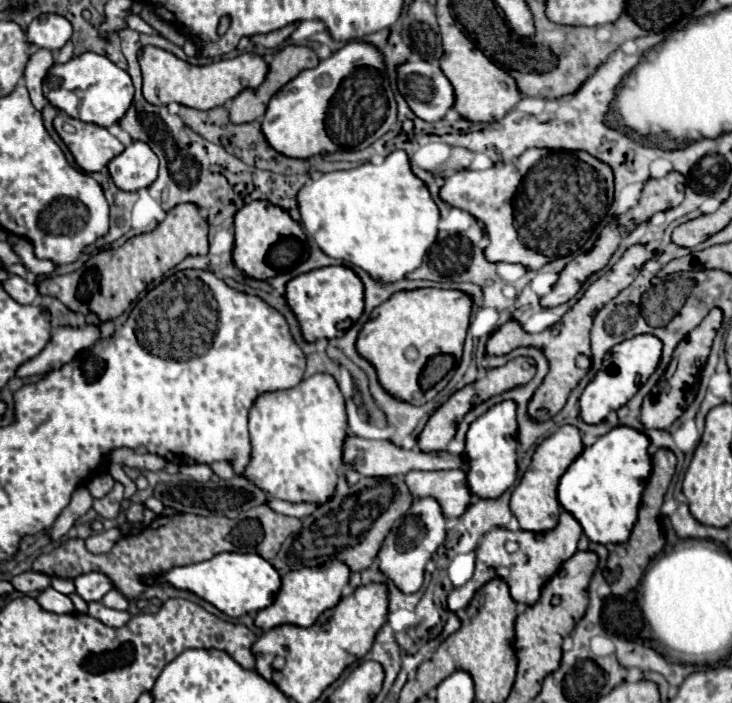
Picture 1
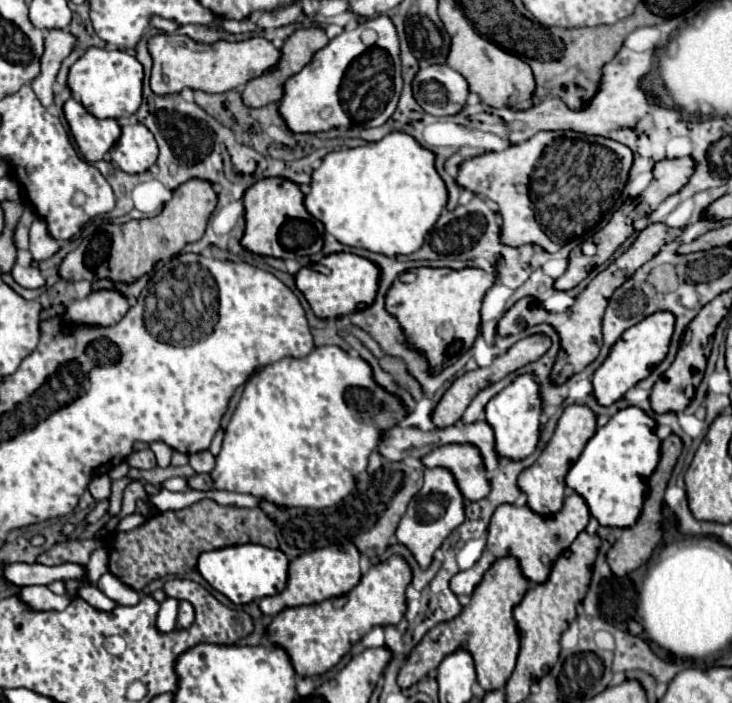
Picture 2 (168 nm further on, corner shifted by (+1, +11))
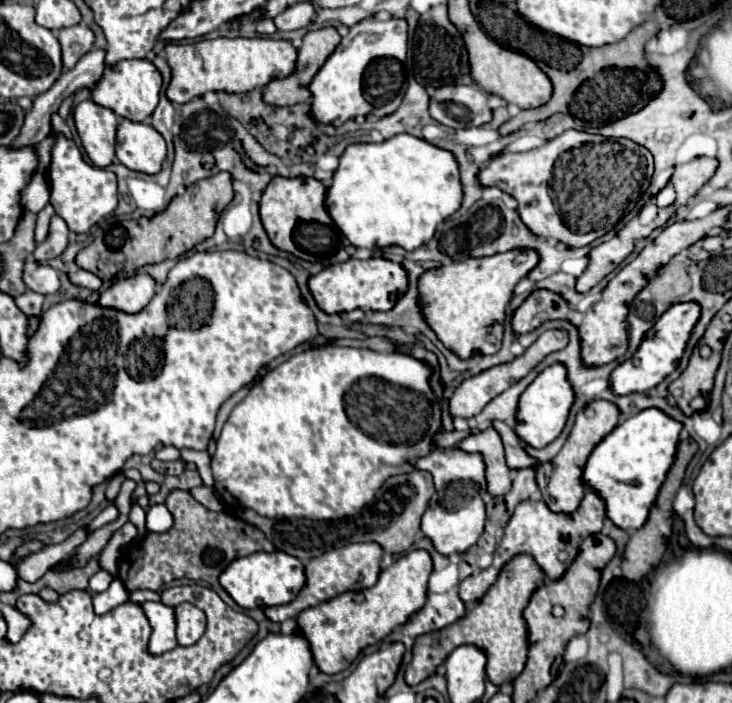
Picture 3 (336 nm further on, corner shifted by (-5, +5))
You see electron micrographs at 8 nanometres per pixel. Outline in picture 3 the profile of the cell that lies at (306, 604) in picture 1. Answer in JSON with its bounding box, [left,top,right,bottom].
[265,541,383,623]

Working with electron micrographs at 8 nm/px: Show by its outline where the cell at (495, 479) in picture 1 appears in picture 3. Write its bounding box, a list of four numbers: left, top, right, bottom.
[515,363,575,449]

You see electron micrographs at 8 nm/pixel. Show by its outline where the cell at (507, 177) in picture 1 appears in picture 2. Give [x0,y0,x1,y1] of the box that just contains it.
[457,131,559,253]

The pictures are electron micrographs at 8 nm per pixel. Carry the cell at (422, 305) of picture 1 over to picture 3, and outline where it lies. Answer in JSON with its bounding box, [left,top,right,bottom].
[419,249,539,359]

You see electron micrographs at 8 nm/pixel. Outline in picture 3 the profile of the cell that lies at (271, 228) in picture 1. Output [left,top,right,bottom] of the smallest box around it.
[259,177,339,261]

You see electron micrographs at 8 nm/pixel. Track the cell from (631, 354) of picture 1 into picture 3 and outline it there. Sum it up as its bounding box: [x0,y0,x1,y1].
[611,301,701,395]

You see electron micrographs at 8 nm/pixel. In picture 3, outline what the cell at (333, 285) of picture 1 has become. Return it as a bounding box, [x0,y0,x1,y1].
[309,257,409,313]

